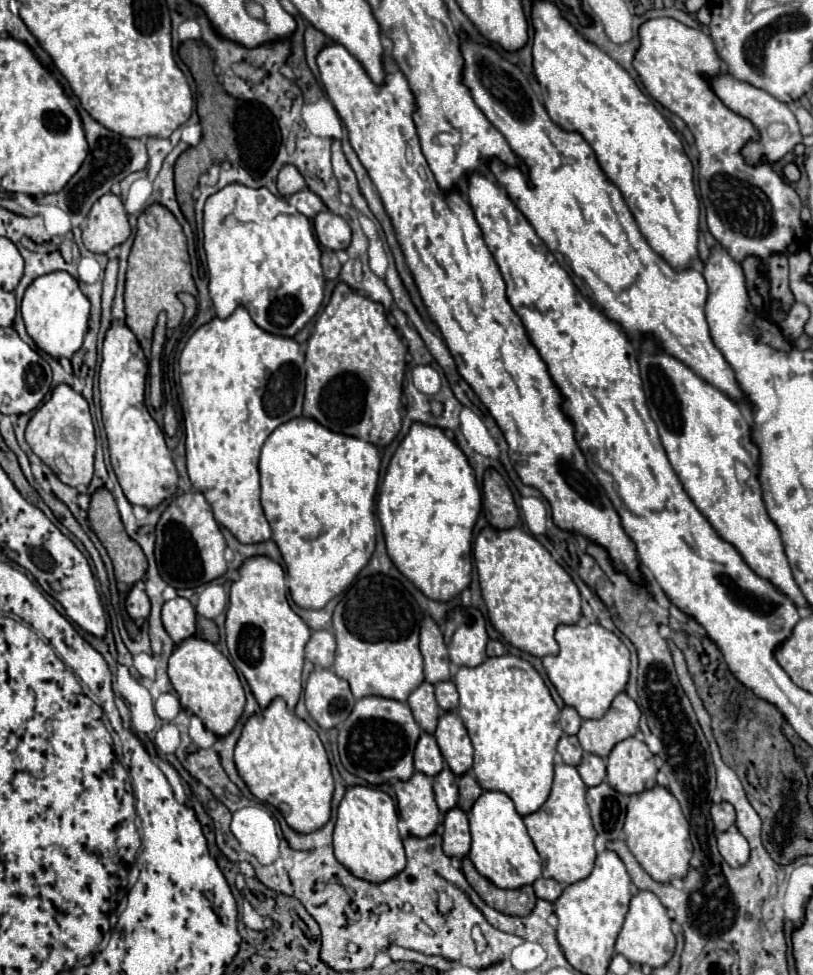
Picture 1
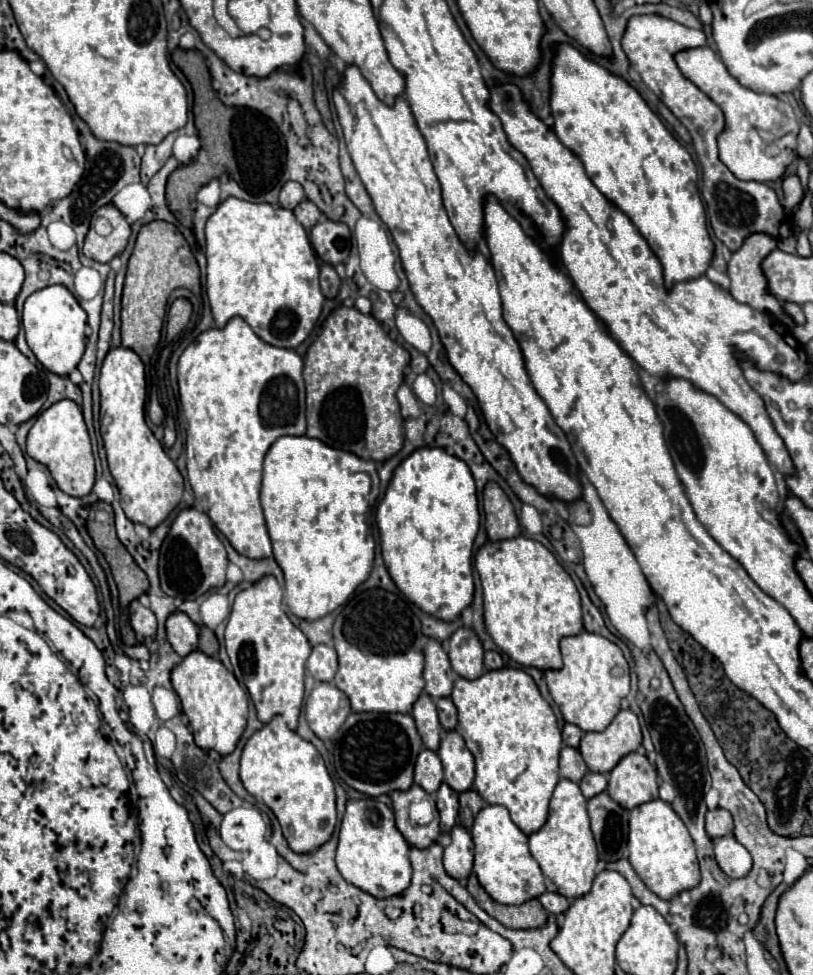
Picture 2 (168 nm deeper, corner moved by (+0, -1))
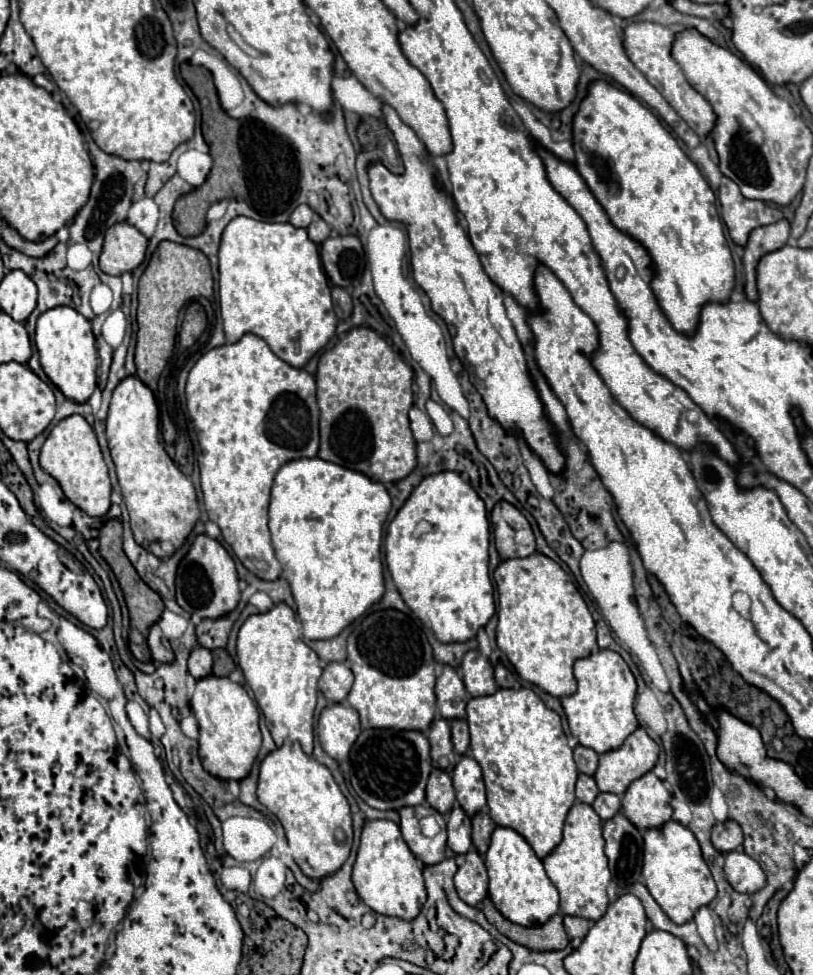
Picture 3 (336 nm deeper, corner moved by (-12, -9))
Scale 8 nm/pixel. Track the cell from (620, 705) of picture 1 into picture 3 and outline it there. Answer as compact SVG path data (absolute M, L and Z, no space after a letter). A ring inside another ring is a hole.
M638 727L626 737L626 741L612 751L600 755L594 779L600 791L622 795L628 785L648 773L658 761L658 745L644 727Z

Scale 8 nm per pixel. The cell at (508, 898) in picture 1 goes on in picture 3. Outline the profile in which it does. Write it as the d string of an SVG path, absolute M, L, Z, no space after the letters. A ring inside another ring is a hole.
M486 897L480 903L480 909L484 911L486 919L498 929L502 931L508 939L530 947L534 951L554 951L554 949L564 949L570 943L570 937L566 935L564 927L562 927L562 915L554 915L550 917L544 925L536 925L536 927L522 927L516 925L512 921L508 921L496 907L494 903Z

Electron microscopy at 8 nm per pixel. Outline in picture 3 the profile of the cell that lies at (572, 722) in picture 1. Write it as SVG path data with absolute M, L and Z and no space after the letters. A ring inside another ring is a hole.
M576 745L574 747L574 761L576 761L580 773L592 775L596 771L596 767L598 767L598 753L594 749L590 749L590 747Z

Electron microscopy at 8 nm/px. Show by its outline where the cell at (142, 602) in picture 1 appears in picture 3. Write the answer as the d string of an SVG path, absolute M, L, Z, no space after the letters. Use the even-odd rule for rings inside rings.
M154 623L150 627L150 633L148 633L148 647L152 651L152 659L156 663L168 663L174 659L174 653L172 653L172 647L170 647L170 641L164 637L162 629L158 623Z

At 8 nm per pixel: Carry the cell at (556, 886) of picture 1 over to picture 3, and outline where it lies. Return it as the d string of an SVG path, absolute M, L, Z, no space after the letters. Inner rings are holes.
M564 915L564 929L570 937L584 937L588 933L588 921L574 915Z

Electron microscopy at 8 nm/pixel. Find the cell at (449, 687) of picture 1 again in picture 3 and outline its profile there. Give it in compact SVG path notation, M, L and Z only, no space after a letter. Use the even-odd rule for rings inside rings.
M452 719L450 721L452 727L452 743L454 743L454 751L458 755L468 753L470 747L470 737L468 737L468 723L464 719Z

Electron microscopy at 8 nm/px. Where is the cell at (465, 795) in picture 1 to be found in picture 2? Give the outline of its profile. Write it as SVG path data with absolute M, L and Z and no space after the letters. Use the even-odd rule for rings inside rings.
M464 791L460 793L460 813L458 813L458 823L470 831L476 815L486 807L484 799L476 791Z

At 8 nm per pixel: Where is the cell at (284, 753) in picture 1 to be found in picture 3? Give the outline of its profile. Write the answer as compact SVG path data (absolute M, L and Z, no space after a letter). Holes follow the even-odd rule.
M286 741L260 763L260 803L282 823L294 861L310 879L324 879L336 873L352 849L350 805L336 785L330 769L306 755L298 741Z

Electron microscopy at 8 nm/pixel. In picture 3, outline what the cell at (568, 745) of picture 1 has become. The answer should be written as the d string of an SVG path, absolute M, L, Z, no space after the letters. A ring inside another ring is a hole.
M580 773L578 775L578 781L576 781L576 799L582 801L582 803L592 803L598 795L598 785L594 781L592 775L586 775L586 773Z

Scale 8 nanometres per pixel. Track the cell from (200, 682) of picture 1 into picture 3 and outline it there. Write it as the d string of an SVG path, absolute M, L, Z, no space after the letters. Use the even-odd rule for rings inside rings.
M206 675L196 683L190 709L200 727L200 759L204 769L210 775L220 777L222 781L228 779L244 779L260 751L260 711L256 703L248 697L246 689L228 677Z

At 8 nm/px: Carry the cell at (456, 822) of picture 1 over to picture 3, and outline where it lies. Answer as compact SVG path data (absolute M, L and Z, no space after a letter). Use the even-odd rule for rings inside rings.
M470 849L466 853L464 865L460 865L454 875L454 885L460 899L468 905L478 905L488 895L486 865L476 849Z

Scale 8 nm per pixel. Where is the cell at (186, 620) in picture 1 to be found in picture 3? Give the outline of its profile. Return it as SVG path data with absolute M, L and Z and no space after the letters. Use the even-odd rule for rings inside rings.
M196 645L188 659L188 671L194 679L202 679L210 675L212 673L212 651L202 645Z

